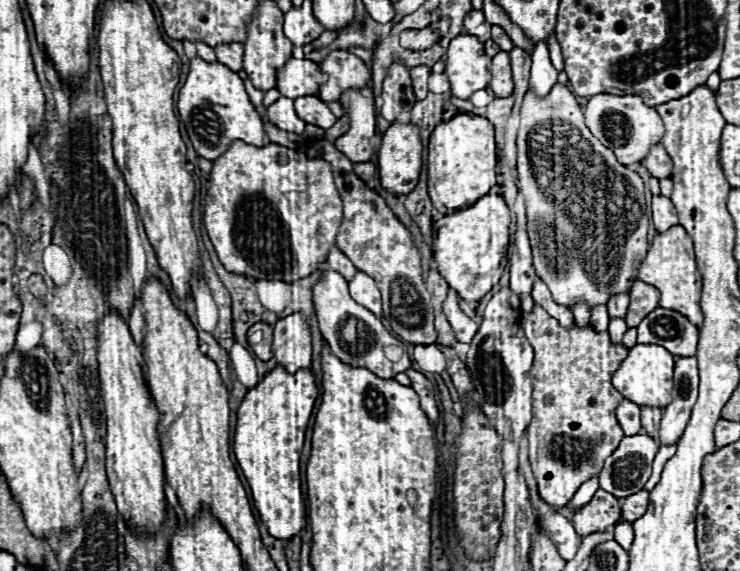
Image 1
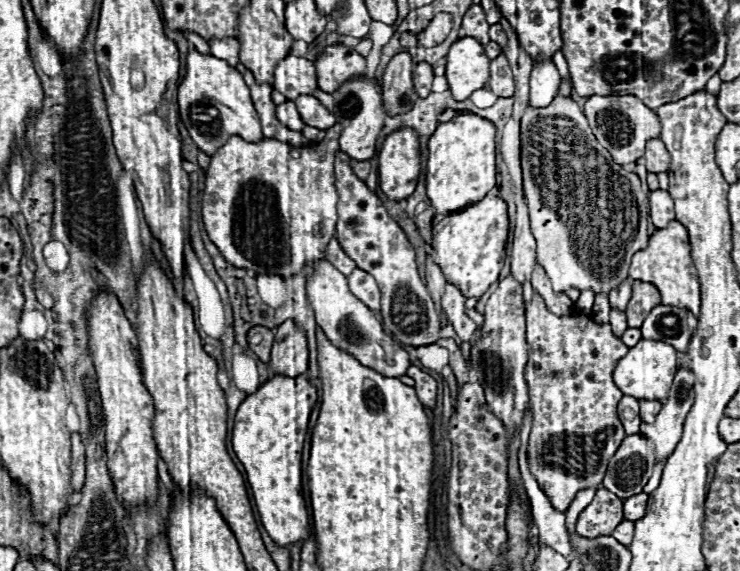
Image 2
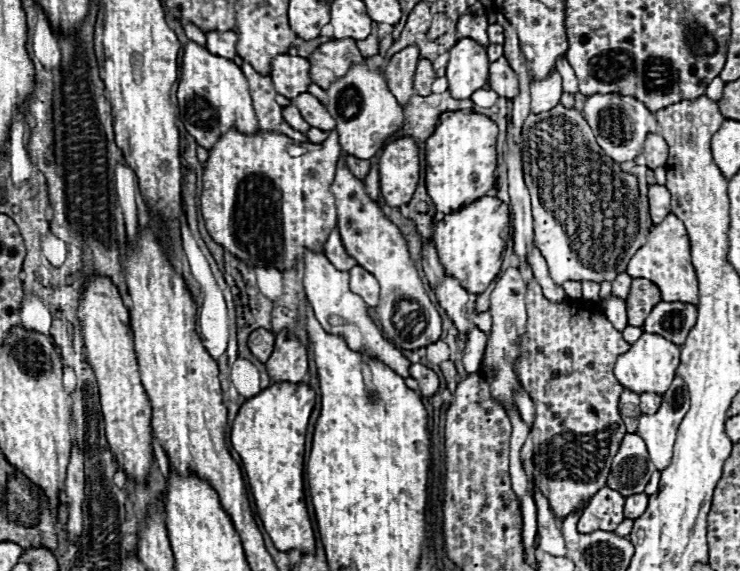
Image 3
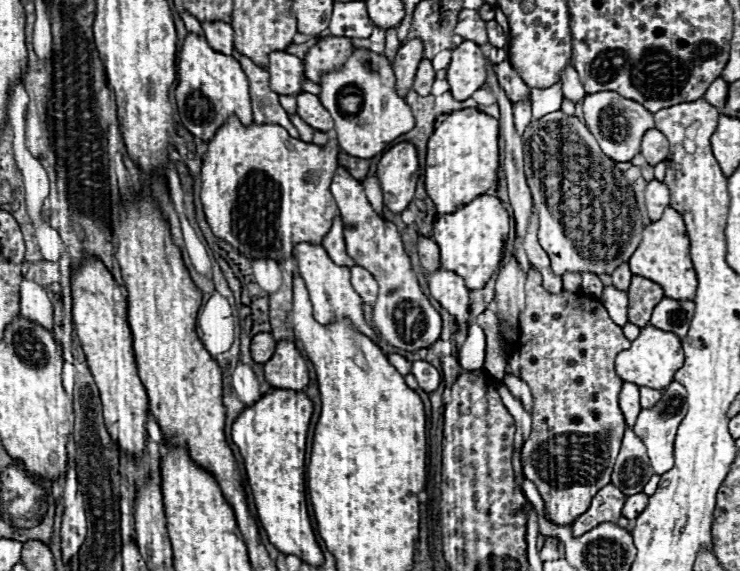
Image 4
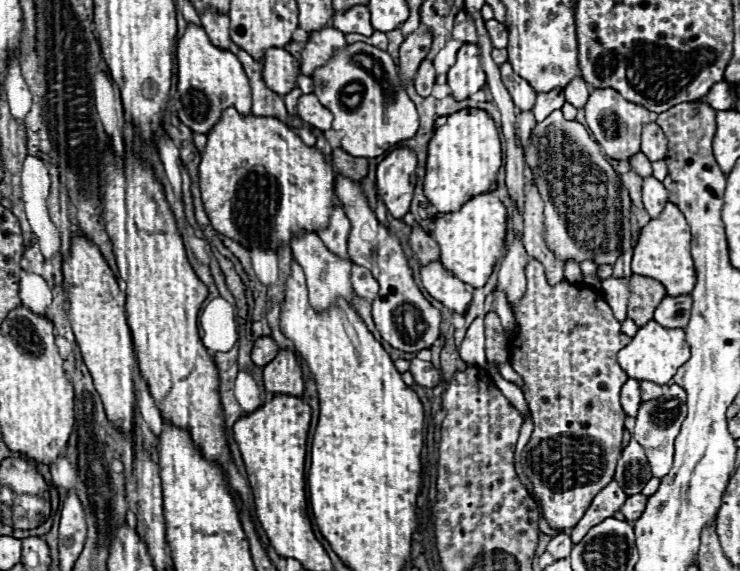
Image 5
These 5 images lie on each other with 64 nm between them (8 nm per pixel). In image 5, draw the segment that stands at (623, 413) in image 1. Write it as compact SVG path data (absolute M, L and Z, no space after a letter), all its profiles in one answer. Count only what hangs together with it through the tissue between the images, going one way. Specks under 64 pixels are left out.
M632 378L626 380L626 384L622 386L622 392L620 392L620 402L622 402L622 408L624 408L626 416L634 418L638 414L638 408L642 404L642 400L640 400L640 382L638 380L632 380Z

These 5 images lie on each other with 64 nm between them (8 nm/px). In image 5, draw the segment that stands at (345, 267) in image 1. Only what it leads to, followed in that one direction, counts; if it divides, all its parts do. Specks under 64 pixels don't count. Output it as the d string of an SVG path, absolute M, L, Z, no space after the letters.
M334 196L330 226L326 230L320 230L318 236L330 248L330 252L334 252L336 256L342 256L342 260L348 260L348 252L346 252L348 232L350 232L350 222L348 222L348 218L344 214L344 208L342 208L340 200Z

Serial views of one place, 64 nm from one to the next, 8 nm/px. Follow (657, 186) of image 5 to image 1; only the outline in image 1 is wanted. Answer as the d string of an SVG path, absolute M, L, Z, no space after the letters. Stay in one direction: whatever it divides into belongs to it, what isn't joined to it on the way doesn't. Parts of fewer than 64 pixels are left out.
M664 196L652 198L652 220L654 220L654 226L658 232L666 232L668 228L680 224L674 204Z

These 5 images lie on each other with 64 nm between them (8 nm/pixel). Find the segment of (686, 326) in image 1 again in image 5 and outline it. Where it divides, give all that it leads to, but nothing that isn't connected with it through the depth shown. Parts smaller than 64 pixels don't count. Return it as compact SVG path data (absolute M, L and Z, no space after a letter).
M666 296L654 310L654 320L664 328L686 328L690 320L692 298L690 296Z

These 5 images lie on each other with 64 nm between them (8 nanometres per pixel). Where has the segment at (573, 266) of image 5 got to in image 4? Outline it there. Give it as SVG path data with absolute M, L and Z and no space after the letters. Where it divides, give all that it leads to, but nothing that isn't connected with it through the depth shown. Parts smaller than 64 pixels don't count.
M566 274L562 276L562 284L568 292L580 292L580 282L582 282L582 276L580 274Z

